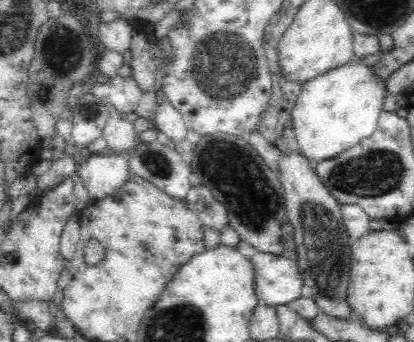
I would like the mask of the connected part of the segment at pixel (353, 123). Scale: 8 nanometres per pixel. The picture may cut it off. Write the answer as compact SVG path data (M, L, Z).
M352 60L347 66L315 77L309 84L302 86L290 111L292 132L298 150L303 158L309 159L309 162L313 161L313 167L335 160L338 155L376 130L386 90L381 90L381 86L372 79L368 71L369 67Z

